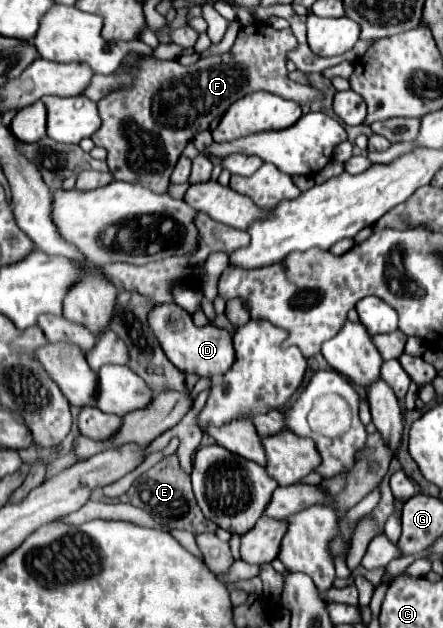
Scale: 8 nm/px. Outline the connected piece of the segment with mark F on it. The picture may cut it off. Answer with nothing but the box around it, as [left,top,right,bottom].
[92,22,324,192]

